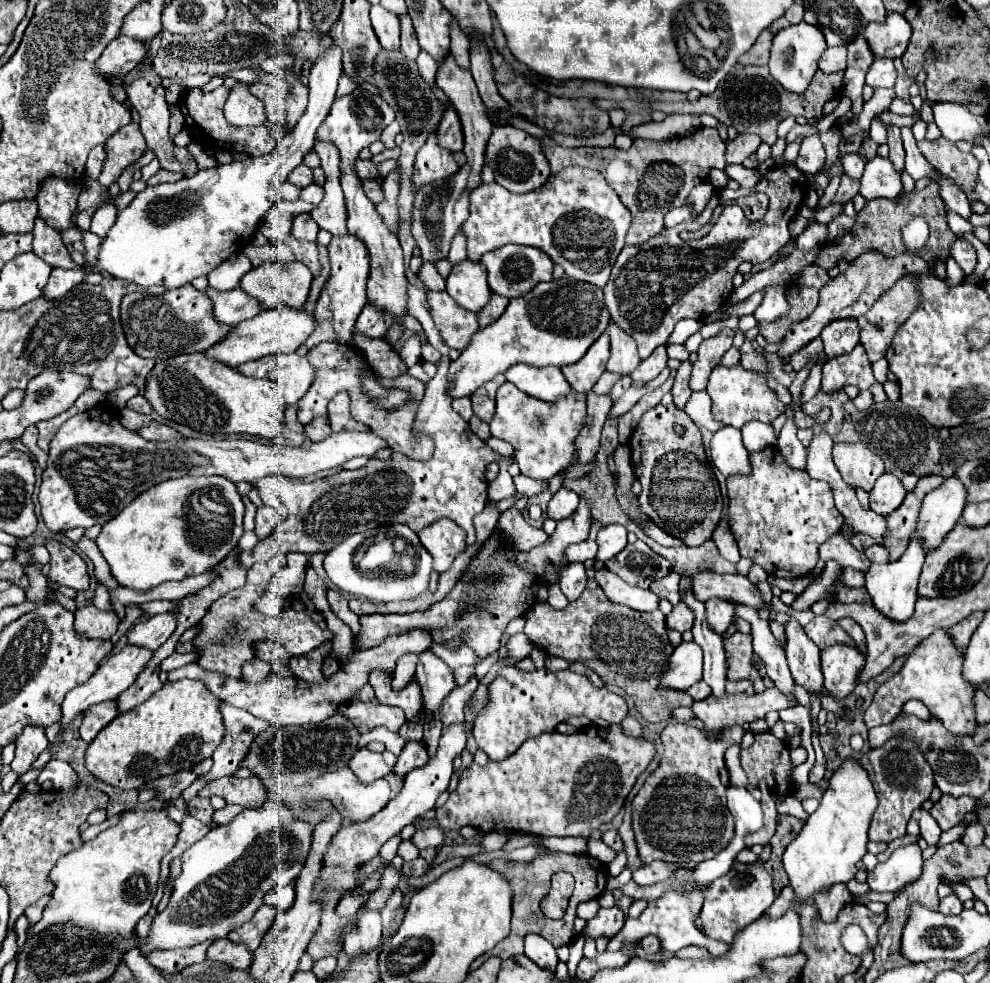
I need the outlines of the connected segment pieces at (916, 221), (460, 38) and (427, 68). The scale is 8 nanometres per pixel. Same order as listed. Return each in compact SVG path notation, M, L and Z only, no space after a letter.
M914 217L904 229L902 229L902 237L904 237L904 243L910 251L916 251L916 249L922 249L924 243L928 241L928 225L922 217Z
M456 21L452 23L452 57L456 61L456 65L460 65L462 69L470 69L470 61L468 61L468 49L470 49L470 41L468 37L464 37L464 33L458 29Z
M420 51L418 59L416 59L416 69L418 69L420 77L422 77L424 81L428 81L428 85L434 83L434 77L436 77L436 69L438 69L438 65L436 65L436 61L434 61L426 51Z

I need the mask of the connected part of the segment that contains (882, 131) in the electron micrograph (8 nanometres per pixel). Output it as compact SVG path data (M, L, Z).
M878 119L872 121L872 125L870 125L870 137L874 139L876 145L884 145L886 143L886 127Z

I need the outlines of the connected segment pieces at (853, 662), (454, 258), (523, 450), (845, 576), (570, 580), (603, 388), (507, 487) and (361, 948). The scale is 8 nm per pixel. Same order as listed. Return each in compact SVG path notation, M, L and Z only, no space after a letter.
M832 645L822 649L822 673L828 695L834 699L848 697L858 683L862 667L864 657L856 647Z
M459 230L456 233L456 237L454 237L454 241L452 241L452 249L448 253L448 261L452 265L456 265L456 263L460 263L464 259L466 259L466 241L464 241L464 233Z
M504 383L496 393L496 413L490 421L494 437L514 447L514 459L520 471L532 479L552 479L568 465L576 463L576 437L586 423L586 393L570 391L556 401L528 397L516 385Z
M842 569L842 583L846 587L864 587L864 573L856 571L856 569Z
M572 563L568 567L564 567L560 583L562 583L562 593L568 597L568 601L574 601L582 595L584 587L586 587L586 569L580 563Z
M604 371L602 377L598 379L598 383L594 385L594 391L596 393L610 393L610 389L614 387L614 383L620 381L620 379L622 379L620 373L608 373L608 371Z
M504 456L500 457L500 473L498 477L488 485L488 499L490 503L498 503L502 499L510 499L516 495L516 487L514 487L514 481L508 473L508 467L512 463L512 459L506 459Z
M360 909L352 929L344 937L344 951L350 959L372 951L382 939L382 917L376 909Z

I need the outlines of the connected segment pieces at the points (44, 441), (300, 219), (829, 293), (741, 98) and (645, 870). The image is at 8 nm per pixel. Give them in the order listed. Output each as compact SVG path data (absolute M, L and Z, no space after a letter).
M70 407L68 411L60 413L58 417L52 417L52 419L48 419L48 421L42 421L42 423L36 425L36 427L38 427L38 447L40 447L42 451L48 451L50 439L54 437L54 433L58 431L58 427L60 427L66 419L70 419L72 415L74 415L74 411L72 411L72 407Z
M302 213L298 217L294 217L294 225L292 225L292 235L296 239L306 239L306 241L316 241L320 227L316 225L316 221L312 221L310 213Z
M868 251L864 255L860 255L856 261L852 261L848 265L848 269L844 273L840 273L836 279L830 279L830 283L820 291L820 301L818 307L800 323L792 325L792 329L788 329L788 333L782 339L782 345L778 349L778 357L790 357L792 353L798 353L800 347L808 345L814 337L820 335L820 331L836 321L836 319L848 319L848 317L860 317L864 315L874 303L876 297L880 297L884 291L888 291L888 287L892 287L892 281L896 281L896 277L902 277L904 273L920 273L933 274L934 270L930 269L920 257L912 257L912 255L900 255L900 257L884 257L878 251Z
M734 65L728 77L720 81L716 91L708 97L700 97L696 103L686 101L686 113L712 113L720 123L734 127L738 133L754 133L762 139L762 143L774 145L776 141L776 127L782 119L790 115L804 115L808 121L822 119L822 107L832 97L838 97L842 93L842 71L840 73L822 73L818 71L804 95L796 95L786 91L778 81L770 79L768 71L756 71L756 75L748 75L748 69L768 69L758 65Z
M654 861L654 863L642 865L638 871L634 871L632 879L642 887L654 885L654 883L670 879L670 875L678 869L694 869L694 865L670 865L668 861Z

